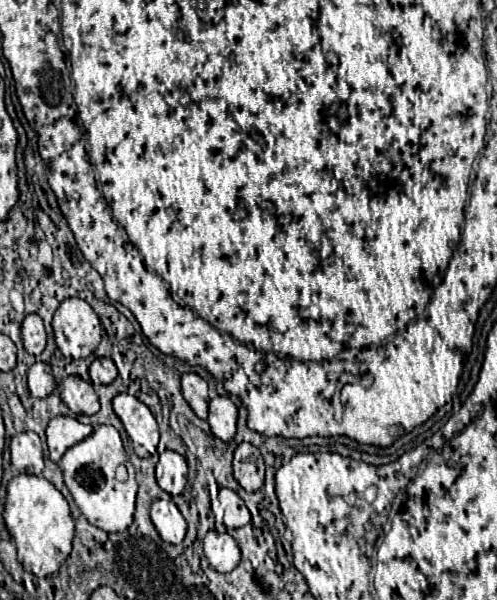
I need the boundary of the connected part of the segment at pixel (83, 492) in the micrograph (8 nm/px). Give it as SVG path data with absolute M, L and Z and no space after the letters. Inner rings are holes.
M99 425L87 439L73 445L59 461L59 467L63 471L67 489L71 491L77 507L91 525L109 533L117 533L125 531L133 523L135 495L137 495L135 471L123 449L121 435L113 425ZM117 465L125 465L129 471L129 479L125 483L119 483L115 479Z

